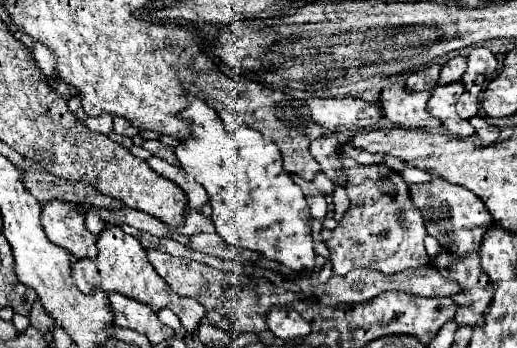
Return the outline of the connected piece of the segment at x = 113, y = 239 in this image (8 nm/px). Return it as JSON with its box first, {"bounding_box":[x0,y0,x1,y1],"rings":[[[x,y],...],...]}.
{"bounding_box":[73,226,205,332],"rings":[[[107,226],[103,230],[103,234],[99,234],[99,238],[97,238],[97,250],[99,250],[99,254],[95,260],[77,260],[73,264],[73,278],[75,278],[77,288],[83,294],[91,294],[95,290],[117,292],[117,294],[135,298],[137,302],[151,306],[155,312],[169,308],[179,316],[179,320],[187,332],[197,332],[197,328],[205,316],[205,308],[199,302],[195,302],[193,298],[181,298],[161,280],[161,276],[149,264],[145,248],[139,244],[139,240],[135,236],[125,234],[117,226]]]}

